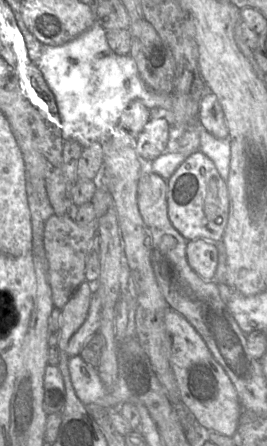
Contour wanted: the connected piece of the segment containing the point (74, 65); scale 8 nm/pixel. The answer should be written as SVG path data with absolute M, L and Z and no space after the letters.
M98 24L91 25L70 42L57 47L43 47L35 64L41 71L48 87L54 94L62 123L64 140L75 140L84 148L94 142L107 141L120 116L134 100L142 102L150 111L158 111L160 118L174 123L176 111L175 95L158 94L149 91L138 75L133 60L128 56L114 54L106 40L106 32Z

